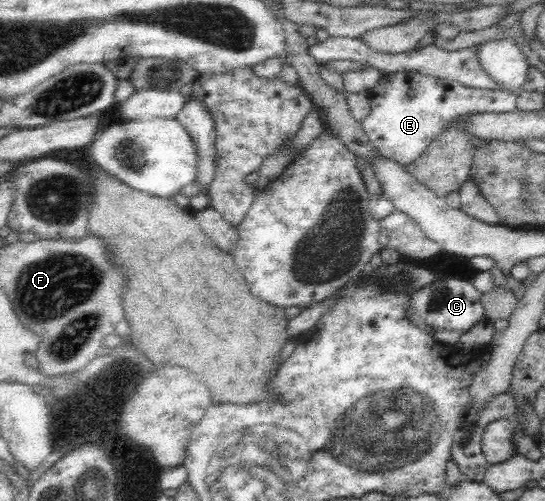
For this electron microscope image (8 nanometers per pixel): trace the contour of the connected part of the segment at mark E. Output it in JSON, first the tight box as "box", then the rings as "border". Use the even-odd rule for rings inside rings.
{"box":[361,71,517,166],"border":[[[414,71],[384,73],[370,93],[370,112],[361,120],[363,131],[376,151],[404,166],[416,163],[444,125],[466,113],[504,113],[517,109],[517,97],[504,90],[470,88],[454,79]]]}

